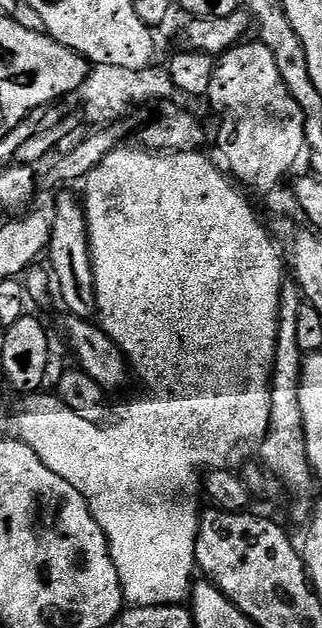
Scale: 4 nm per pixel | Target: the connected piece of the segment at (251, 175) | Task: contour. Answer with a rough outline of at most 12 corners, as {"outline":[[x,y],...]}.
{"outline":[[259,40],[223,53],[206,102],[243,186],[268,194],[306,148],[305,109]]}

